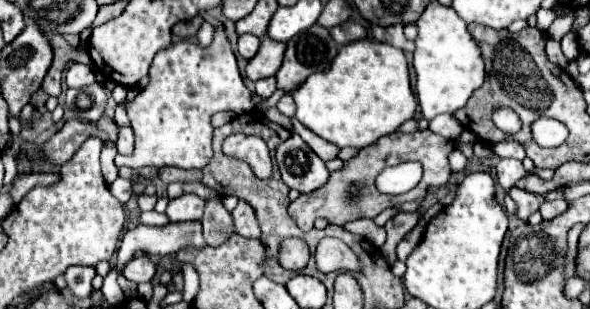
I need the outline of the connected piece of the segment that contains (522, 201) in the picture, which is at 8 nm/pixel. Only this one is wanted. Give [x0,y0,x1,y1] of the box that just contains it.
[510,187,542,221]

